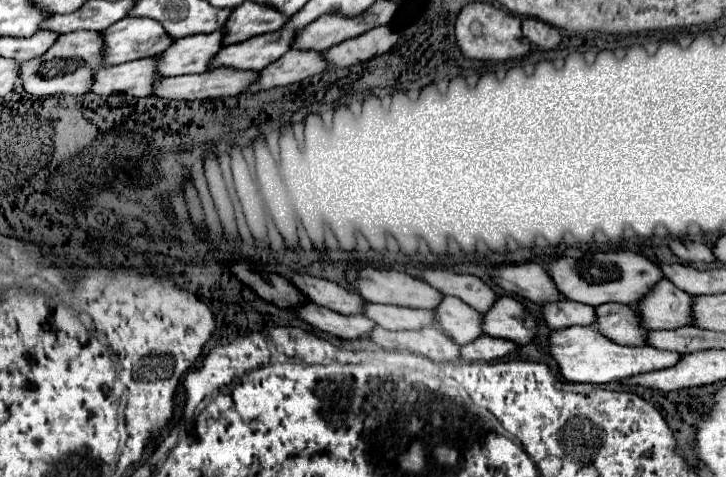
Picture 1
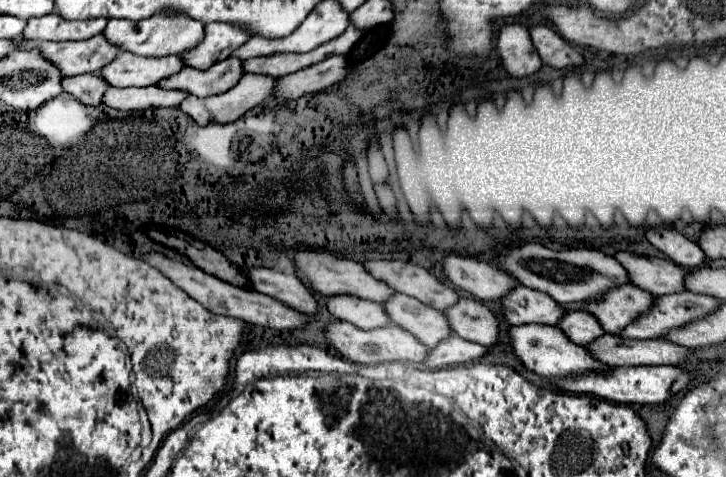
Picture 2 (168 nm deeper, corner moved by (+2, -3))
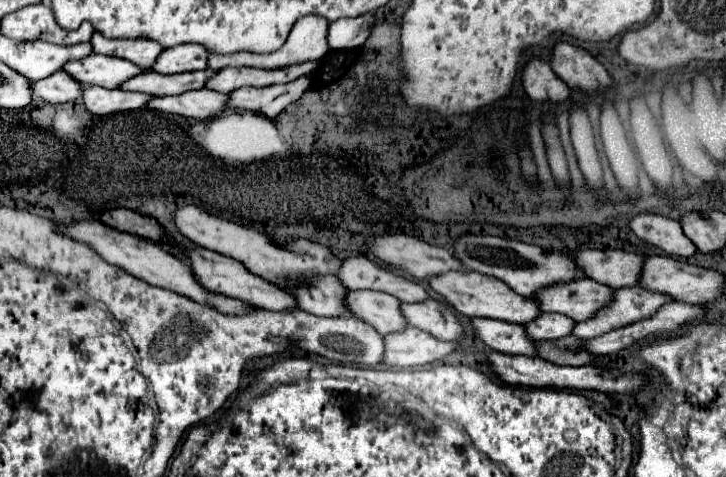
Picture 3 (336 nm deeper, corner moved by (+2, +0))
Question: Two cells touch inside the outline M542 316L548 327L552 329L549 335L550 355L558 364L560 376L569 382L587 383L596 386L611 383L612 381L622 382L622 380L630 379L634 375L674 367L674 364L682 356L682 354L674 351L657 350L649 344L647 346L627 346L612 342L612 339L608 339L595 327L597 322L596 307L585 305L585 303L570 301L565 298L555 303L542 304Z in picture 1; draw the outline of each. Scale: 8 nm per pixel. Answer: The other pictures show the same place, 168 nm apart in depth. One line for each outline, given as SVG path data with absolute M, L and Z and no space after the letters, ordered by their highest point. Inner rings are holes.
M566 298L555 303L542 304L542 316L552 330L574 325L595 327L597 322L596 307Z
M579 325L552 330L549 335L549 352L558 364L560 376L566 381L596 386L612 381L622 382L634 375L674 367L682 356L674 351L657 350L649 344L647 346L620 345L601 334L596 327Z

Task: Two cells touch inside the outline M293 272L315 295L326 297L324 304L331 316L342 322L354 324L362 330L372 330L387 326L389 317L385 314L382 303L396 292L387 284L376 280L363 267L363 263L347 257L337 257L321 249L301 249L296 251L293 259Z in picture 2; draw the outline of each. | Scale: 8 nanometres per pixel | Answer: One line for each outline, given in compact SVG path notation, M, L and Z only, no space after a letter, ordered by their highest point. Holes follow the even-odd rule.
M301 249L296 251L293 259L293 272L301 279L315 295L327 297L329 295L351 294L372 302L384 303L396 292L387 284L376 280L363 267L363 263L350 260L347 257L337 257L333 253L321 249Z
M351 294L329 295L324 304L331 316L342 322L354 324L362 330L372 330L372 328L387 326L390 323L382 303Z

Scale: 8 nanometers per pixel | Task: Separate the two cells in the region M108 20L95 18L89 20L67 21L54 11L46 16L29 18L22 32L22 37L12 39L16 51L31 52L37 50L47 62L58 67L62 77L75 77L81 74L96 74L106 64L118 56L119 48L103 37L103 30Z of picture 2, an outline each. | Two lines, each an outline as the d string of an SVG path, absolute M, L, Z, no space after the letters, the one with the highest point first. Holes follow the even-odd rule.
M54 11L46 16L29 18L22 39L50 42L88 40L101 34L107 22L105 18L67 21Z
M103 33L96 34L88 40L78 41L32 41L32 39L22 39L22 37L12 39L12 41L16 51L37 50L43 58L47 59L47 62L58 67L62 77L96 74L121 52L119 48L107 42Z

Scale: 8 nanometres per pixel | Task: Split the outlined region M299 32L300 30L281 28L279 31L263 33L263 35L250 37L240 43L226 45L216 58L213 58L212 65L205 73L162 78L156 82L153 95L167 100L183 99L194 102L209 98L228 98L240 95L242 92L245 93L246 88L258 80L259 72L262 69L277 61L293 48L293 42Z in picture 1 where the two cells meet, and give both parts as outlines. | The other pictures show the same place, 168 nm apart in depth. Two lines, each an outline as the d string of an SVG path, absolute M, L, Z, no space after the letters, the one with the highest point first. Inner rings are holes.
M281 28L279 31L263 33L240 43L226 45L216 58L213 58L209 70L224 66L259 73L293 48L293 42L299 32L300 30Z
M218 67L199 74L165 77L156 82L154 96L167 100L183 99L189 102L209 98L228 98L246 92L259 73L254 70L236 70Z

